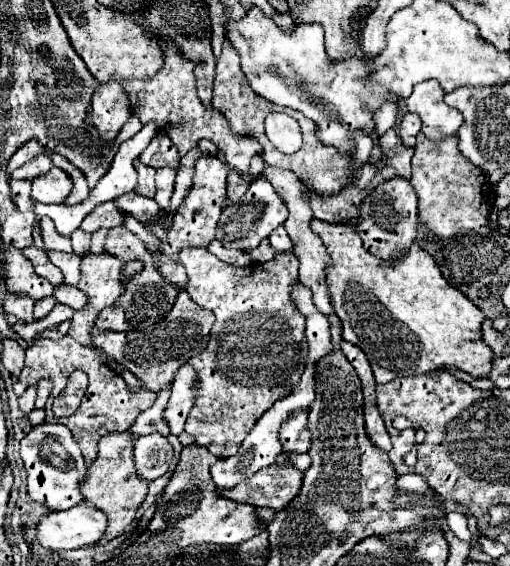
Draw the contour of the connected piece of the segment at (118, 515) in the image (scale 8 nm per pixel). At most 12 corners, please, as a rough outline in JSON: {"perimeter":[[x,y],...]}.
{"perimeter":[[132,435],[102,437],[80,483],[108,517],[106,545],[132,525],[148,493]]}

